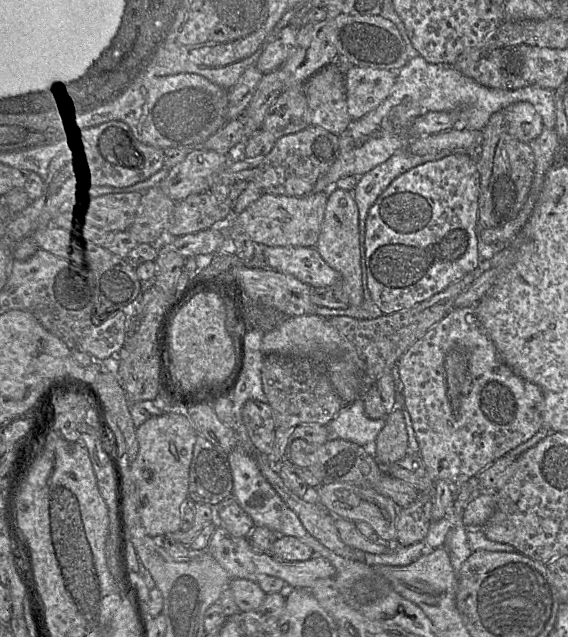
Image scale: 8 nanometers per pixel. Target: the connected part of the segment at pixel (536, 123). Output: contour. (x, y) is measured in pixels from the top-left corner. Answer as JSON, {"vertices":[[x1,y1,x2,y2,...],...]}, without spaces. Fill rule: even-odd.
{"vertices":[[518,102,502,111,508,131,516,139,529,143,541,134,544,127,541,116,530,103]]}

